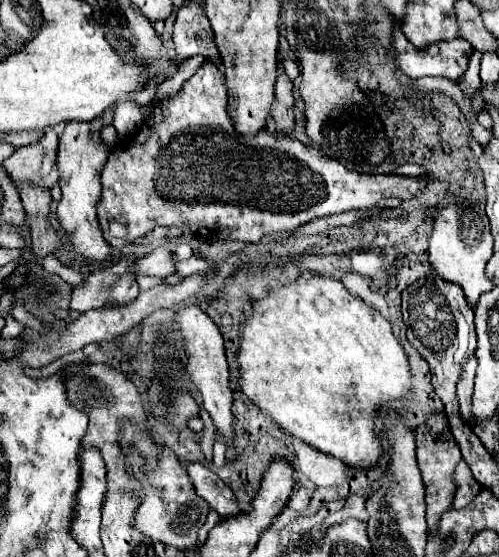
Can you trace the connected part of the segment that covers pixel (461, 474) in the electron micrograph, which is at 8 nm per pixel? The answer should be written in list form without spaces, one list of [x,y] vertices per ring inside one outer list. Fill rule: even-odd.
[[[460,461],[456,465],[456,473],[454,473],[454,481],[456,481],[456,497],[452,501],[454,509],[462,509],[466,507],[478,493],[480,493],[480,483],[474,481],[468,465],[464,461]]]

